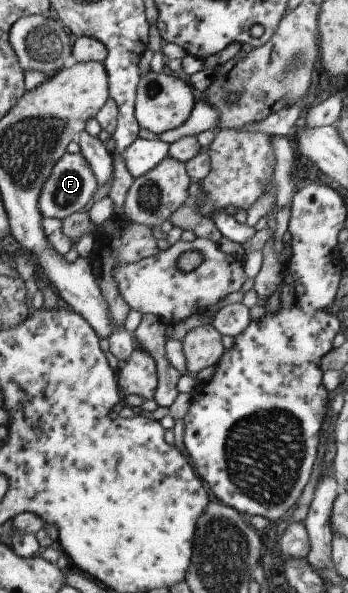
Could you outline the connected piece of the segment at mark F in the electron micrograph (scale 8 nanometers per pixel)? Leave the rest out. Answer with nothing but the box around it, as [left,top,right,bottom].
[37,152,97,219]

